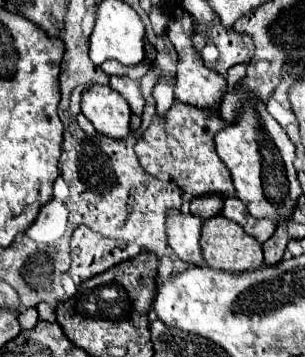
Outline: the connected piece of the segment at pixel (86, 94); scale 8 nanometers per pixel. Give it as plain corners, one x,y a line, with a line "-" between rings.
87,86
81,94
81,112
99,134
109,138
125,138
129,134
131,110
127,100
111,86

